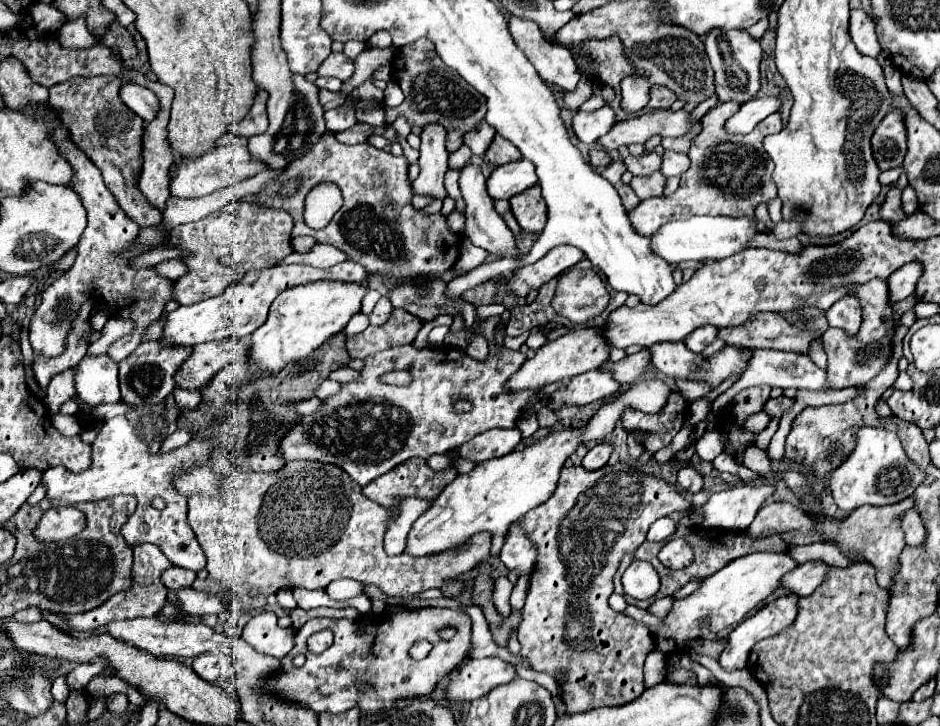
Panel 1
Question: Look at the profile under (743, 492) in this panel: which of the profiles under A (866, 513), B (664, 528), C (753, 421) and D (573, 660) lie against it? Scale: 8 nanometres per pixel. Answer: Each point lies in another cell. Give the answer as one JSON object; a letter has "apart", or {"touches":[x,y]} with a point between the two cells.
{"A":{"touches":[753,519]},"B":"apart","C":"apart","D":{"touches":[699,516]}}

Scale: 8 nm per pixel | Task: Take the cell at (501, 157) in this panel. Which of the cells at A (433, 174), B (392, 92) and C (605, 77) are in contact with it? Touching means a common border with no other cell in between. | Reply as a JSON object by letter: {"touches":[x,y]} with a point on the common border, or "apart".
{"A":"apart","B":"apart","C":"apart"}

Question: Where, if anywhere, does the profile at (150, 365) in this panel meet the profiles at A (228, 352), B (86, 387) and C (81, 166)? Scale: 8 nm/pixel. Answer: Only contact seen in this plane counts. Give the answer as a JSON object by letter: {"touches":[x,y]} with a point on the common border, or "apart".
{"A":{"touches":[180,367]},"B":{"touches":[118,382]},"C":{"touches":[131,353]}}

